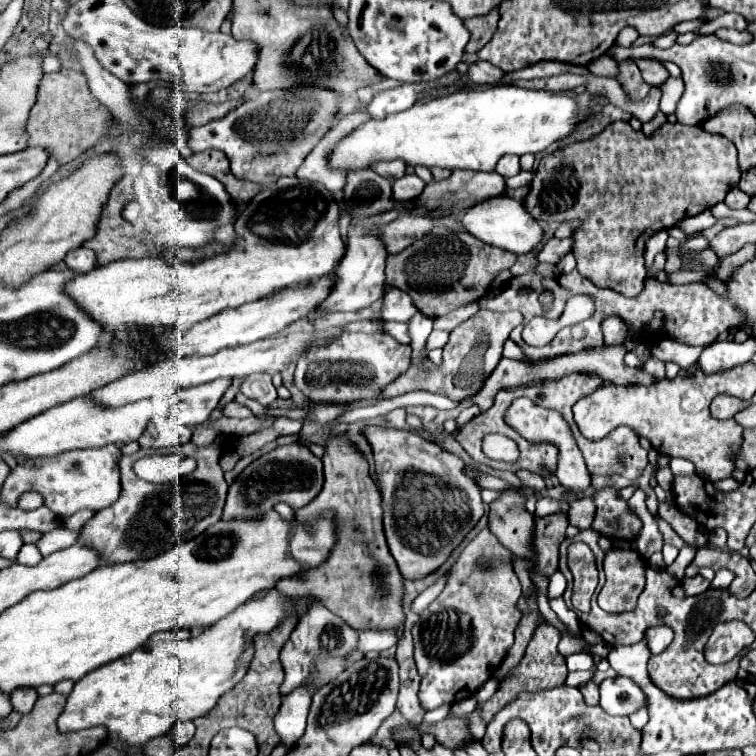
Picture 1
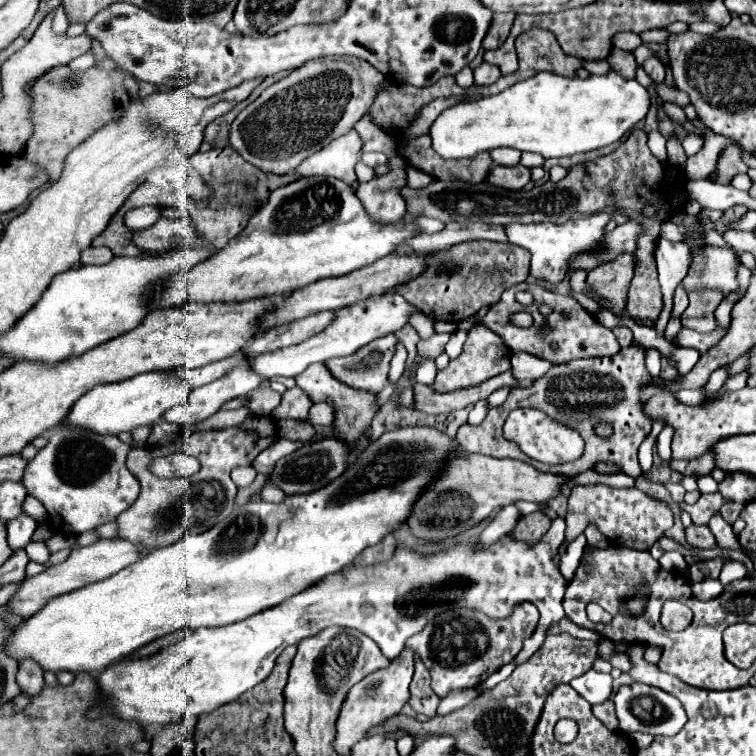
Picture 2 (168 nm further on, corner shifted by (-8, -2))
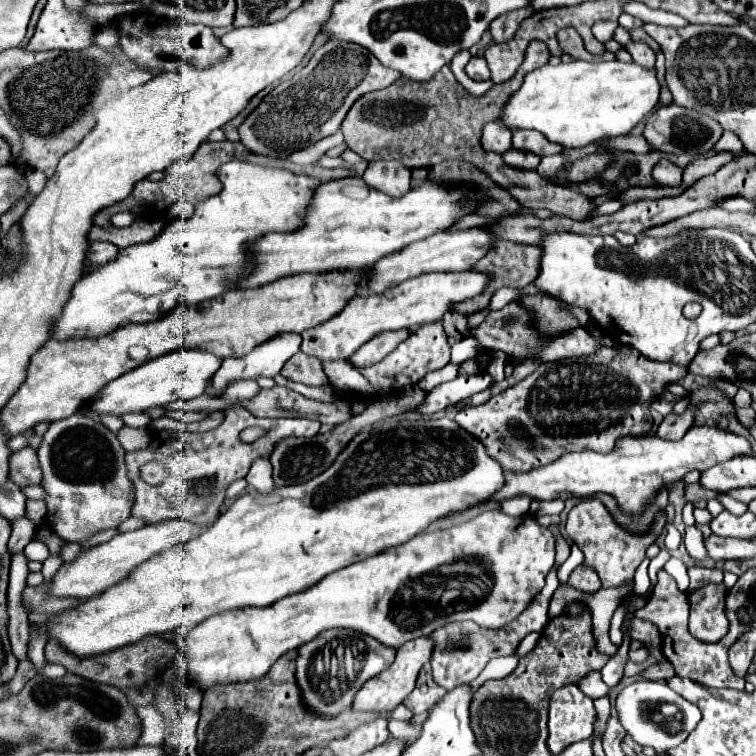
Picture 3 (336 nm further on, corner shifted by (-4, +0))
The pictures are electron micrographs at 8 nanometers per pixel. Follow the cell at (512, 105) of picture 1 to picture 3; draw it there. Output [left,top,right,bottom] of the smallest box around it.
[500,61,660,147]

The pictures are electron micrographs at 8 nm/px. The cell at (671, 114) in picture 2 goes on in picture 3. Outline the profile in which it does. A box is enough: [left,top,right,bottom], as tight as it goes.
[716,131,742,151]

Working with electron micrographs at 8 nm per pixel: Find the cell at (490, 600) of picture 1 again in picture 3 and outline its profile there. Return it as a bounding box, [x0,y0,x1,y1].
[430,567,558,689]

